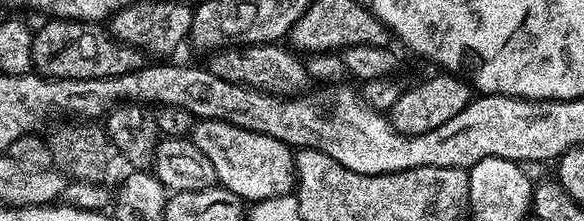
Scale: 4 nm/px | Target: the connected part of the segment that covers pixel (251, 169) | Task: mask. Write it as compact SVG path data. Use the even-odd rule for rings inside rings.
M226 121L196 122L191 139L215 166L217 180L224 188L240 197L242 202L256 203L272 197L292 194L295 189L295 153L279 139L235 127Z

